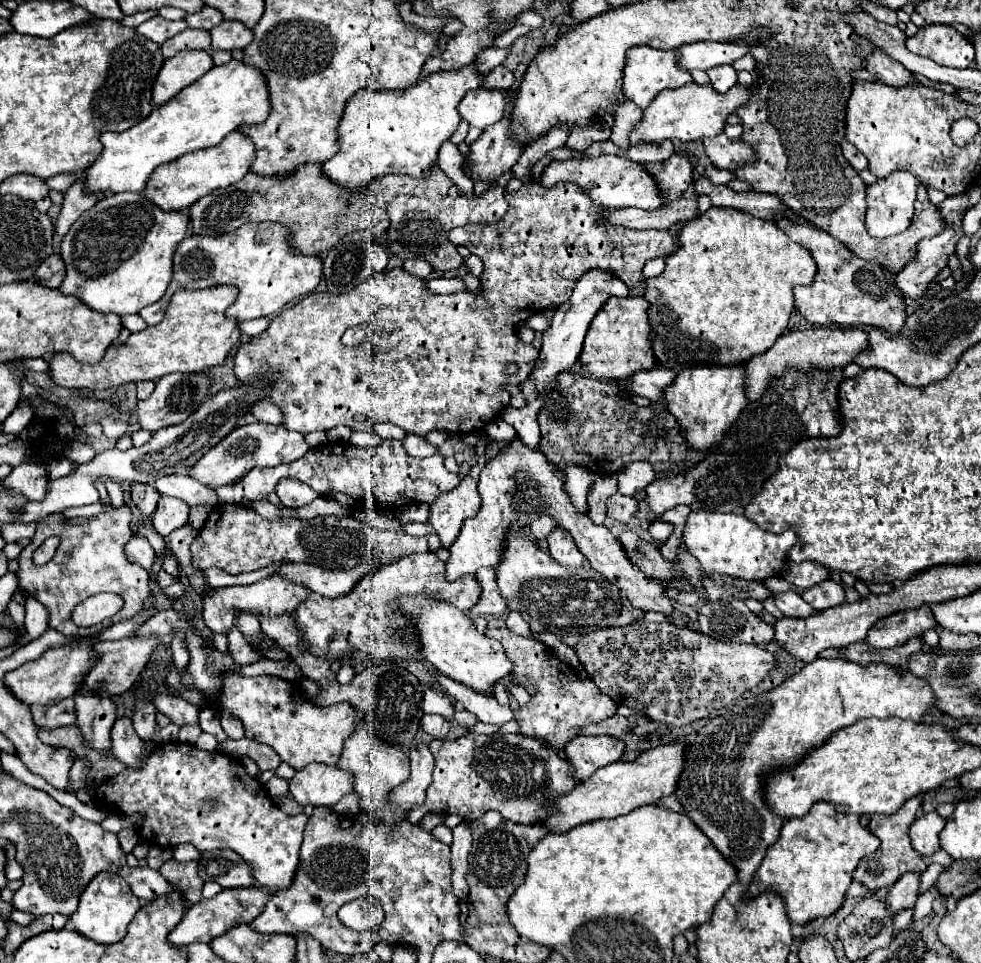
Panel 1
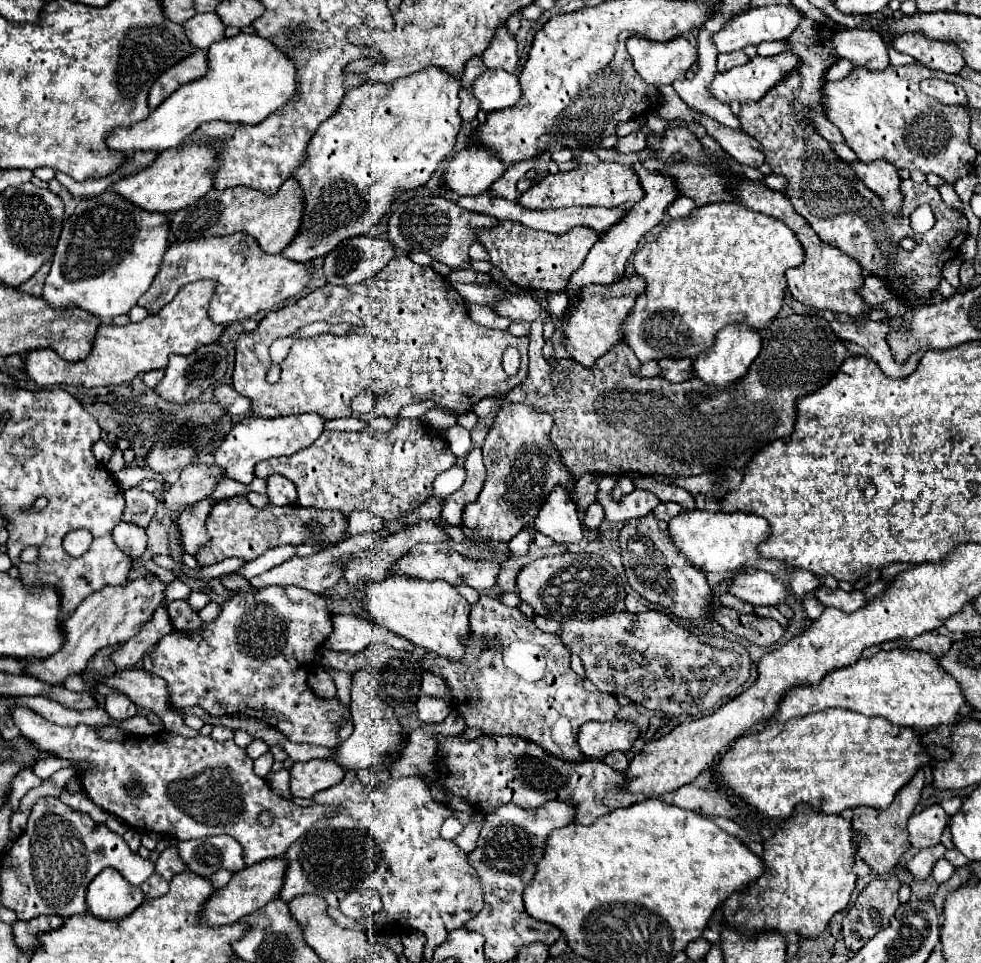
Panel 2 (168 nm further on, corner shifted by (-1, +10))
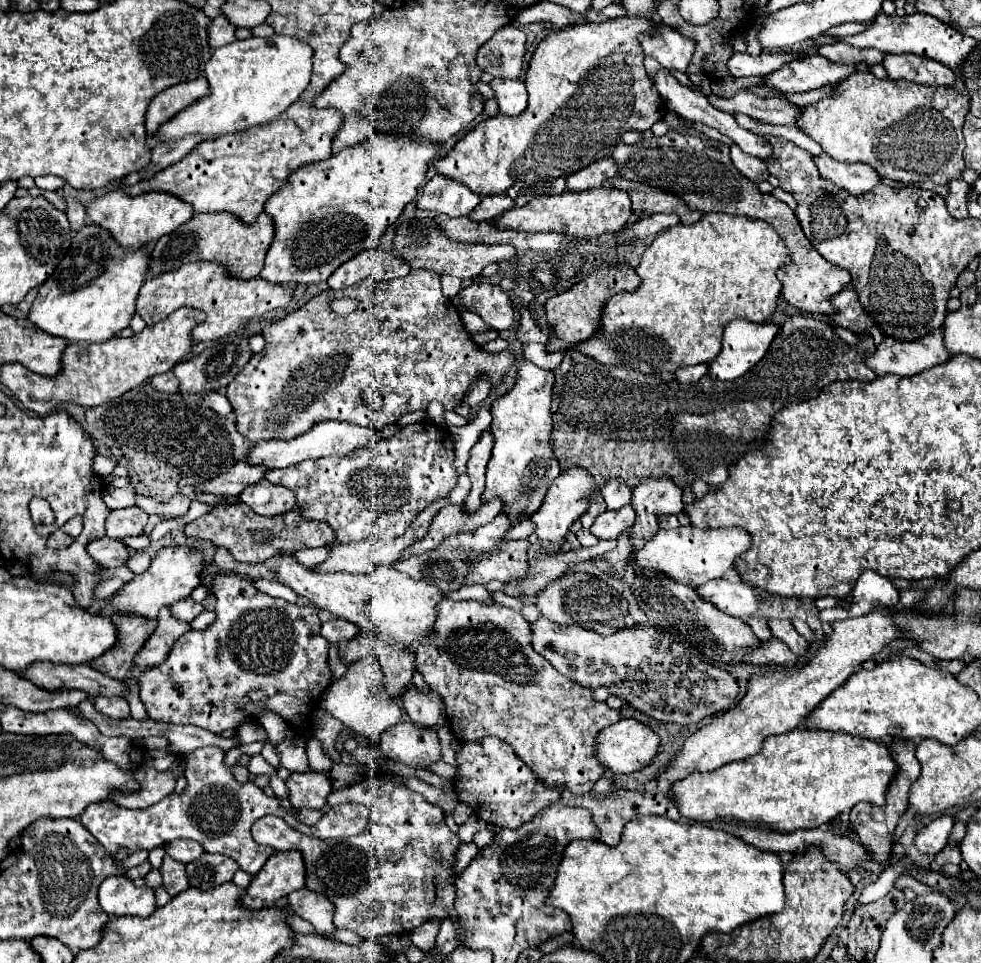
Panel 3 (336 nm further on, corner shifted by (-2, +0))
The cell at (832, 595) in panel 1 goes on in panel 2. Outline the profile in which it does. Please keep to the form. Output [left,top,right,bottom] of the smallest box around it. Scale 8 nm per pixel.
[814,585,866,613]

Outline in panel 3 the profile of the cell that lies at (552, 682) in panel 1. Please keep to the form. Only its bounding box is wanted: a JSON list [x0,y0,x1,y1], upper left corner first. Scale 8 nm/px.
[415,599,621,795]

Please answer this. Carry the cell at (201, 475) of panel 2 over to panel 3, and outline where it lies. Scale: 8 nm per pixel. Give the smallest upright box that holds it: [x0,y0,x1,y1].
[201,461,267,495]

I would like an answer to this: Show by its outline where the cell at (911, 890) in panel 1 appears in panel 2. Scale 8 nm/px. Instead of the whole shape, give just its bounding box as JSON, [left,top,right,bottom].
[906,845,946,881]

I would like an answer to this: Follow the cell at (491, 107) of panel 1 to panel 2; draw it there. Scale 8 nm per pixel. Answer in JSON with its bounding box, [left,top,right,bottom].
[472,69,520,113]

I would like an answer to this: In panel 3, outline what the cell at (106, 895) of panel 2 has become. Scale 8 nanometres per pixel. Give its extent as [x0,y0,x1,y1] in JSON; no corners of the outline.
[99,875,155,917]

